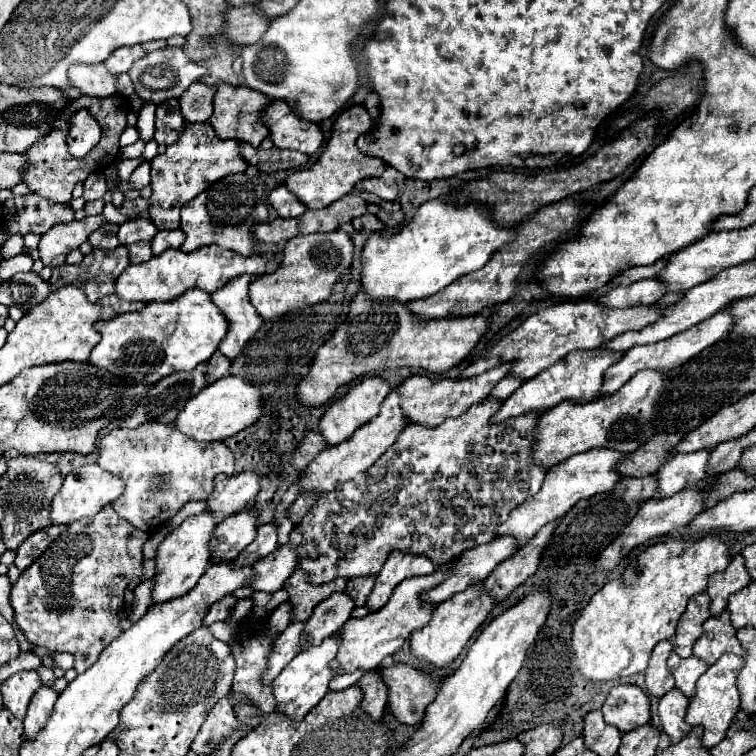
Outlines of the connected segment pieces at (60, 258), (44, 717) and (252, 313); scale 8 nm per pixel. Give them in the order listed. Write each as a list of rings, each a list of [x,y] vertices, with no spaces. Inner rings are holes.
[[[102,214],[88,216],[84,220],[72,220],[68,224],[56,224],[50,228],[50,232],[42,234],[42,240],[38,244],[40,260],[50,268],[64,264],[66,254],[80,248],[80,244],[84,244],[88,236],[104,224],[106,220]]]
[[[42,686],[36,694],[34,700],[28,706],[26,718],[24,718],[24,732],[26,732],[26,740],[34,740],[38,736],[38,732],[46,726],[50,712],[54,710],[58,692],[54,692],[52,688]]]
[[[238,276],[226,284],[226,288],[220,288],[212,294],[214,304],[222,308],[222,314],[230,320],[230,332],[226,334],[226,340],[222,340],[220,352],[234,360],[242,354],[244,346],[256,336],[260,326],[264,324],[262,316],[254,310],[254,306],[248,300],[248,284],[252,282],[252,276]]]

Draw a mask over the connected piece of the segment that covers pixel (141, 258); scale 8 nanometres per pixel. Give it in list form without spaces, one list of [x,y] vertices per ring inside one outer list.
[[[136,242],[136,244],[130,244],[128,250],[130,250],[130,262],[132,262],[132,264],[146,262],[146,260],[150,260],[150,258],[154,256],[154,254],[152,254],[152,248],[150,248],[150,242]]]

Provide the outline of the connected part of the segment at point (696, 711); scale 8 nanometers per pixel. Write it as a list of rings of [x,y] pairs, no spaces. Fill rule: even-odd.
[[[724,654],[716,664],[712,664],[708,668],[708,672],[698,680],[696,684],[696,694],[690,698],[690,704],[688,704],[688,710],[686,710],[686,716],[684,720],[690,724],[690,726],[702,726],[704,728],[704,736],[702,736],[702,744],[704,748],[712,748],[716,746],[732,718],[736,716],[736,712],[740,710],[740,692],[738,692],[738,686],[736,686],[736,676],[738,672],[742,670],[742,664],[744,664],[744,658],[736,656],[736,654]]]

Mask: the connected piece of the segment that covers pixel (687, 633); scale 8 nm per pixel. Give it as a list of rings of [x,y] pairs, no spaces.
[[[698,594],[698,596],[692,596],[690,602],[688,602],[688,608],[686,612],[682,614],[682,618],[678,620],[678,626],[676,626],[676,634],[672,638],[672,644],[674,644],[674,652],[680,656],[680,658],[688,658],[692,656],[692,646],[694,642],[700,638],[702,634],[702,624],[704,620],[710,616],[708,614],[708,602],[710,598],[706,594]]]

